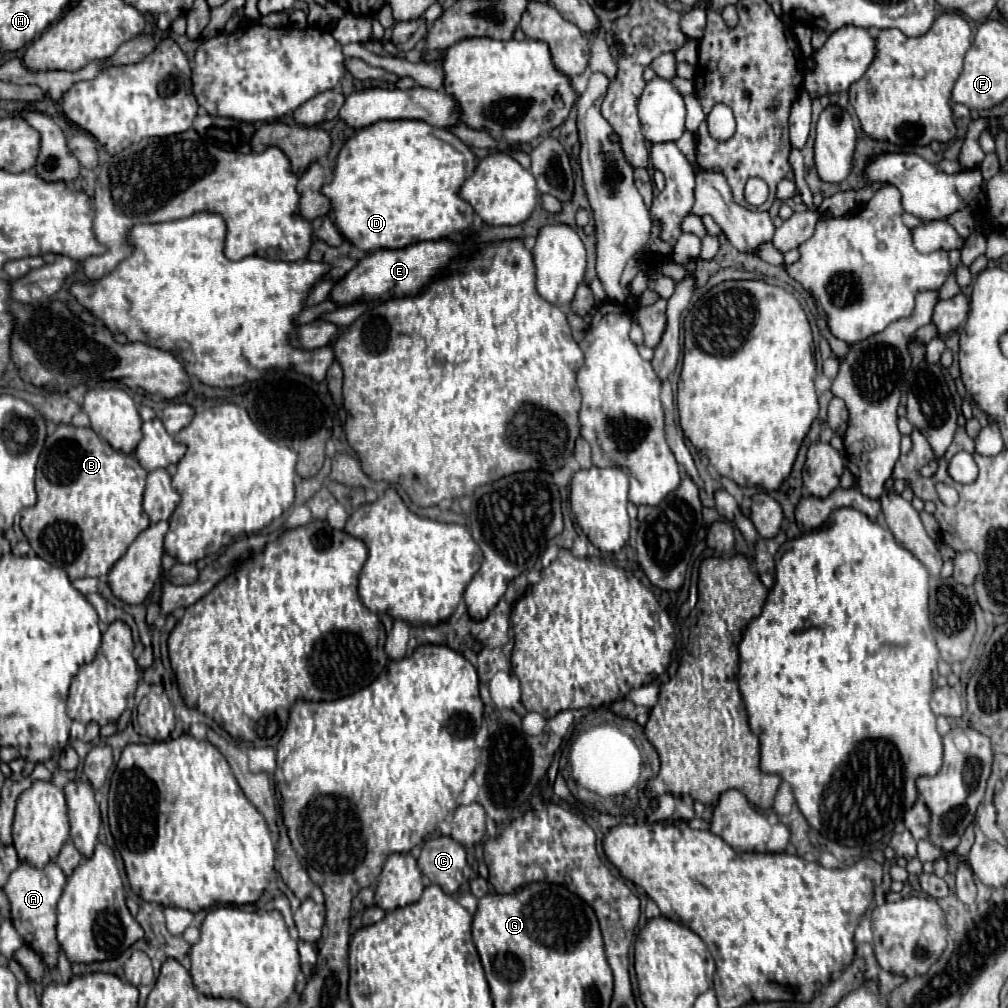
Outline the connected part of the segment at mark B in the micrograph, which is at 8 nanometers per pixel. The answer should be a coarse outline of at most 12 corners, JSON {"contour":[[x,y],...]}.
{"contour":[[60,424],[22,510],[68,578],[108,574],[150,526],[148,472]]}

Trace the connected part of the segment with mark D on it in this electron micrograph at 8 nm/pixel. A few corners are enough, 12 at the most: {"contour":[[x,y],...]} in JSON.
{"contour":[[422,120],[362,128],[324,186],[356,248],[468,230],[476,156]]}

